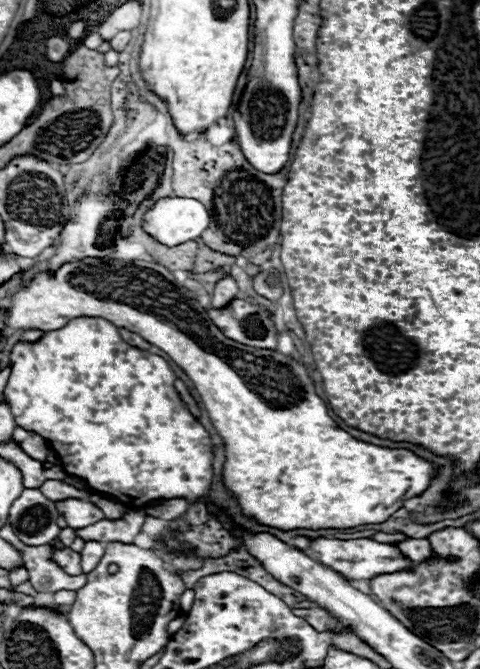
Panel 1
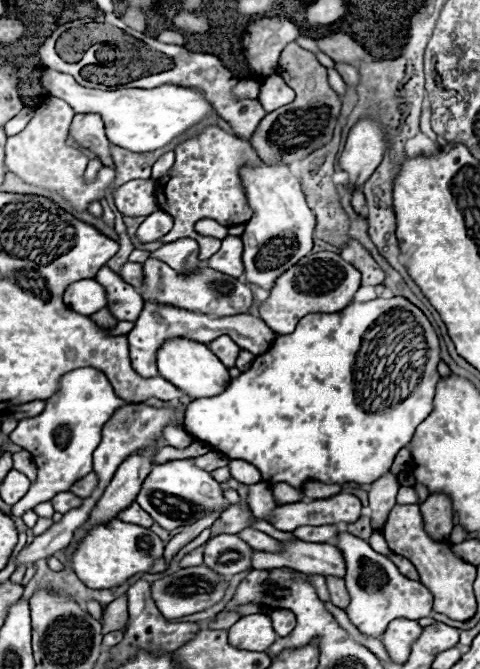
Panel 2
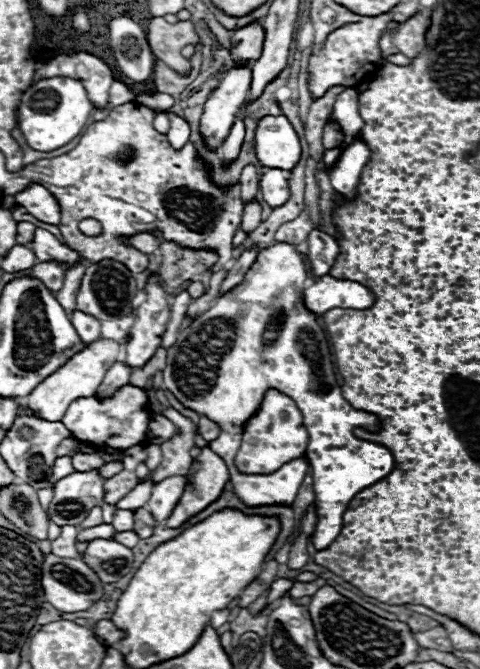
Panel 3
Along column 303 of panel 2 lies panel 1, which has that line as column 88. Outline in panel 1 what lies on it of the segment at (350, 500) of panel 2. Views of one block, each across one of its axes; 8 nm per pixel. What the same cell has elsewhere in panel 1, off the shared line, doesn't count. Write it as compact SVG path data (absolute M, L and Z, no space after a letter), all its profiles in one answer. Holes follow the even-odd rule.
M76 498L64 500L64 502L58 502L56 508L58 508L60 514L64 514L68 526L74 528L74 530L86 528L86 526L96 524L98 520L104 518L102 510L88 500L76 500Z

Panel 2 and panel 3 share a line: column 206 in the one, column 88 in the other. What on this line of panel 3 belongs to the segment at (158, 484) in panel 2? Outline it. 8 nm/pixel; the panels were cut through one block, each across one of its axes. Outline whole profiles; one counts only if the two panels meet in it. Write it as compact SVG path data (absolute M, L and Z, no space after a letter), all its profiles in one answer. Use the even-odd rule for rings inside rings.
M74 472L74 474L68 474L66 478L58 480L54 484L54 498L48 506L48 516L54 524L58 526L66 526L66 524L72 524L72 526L78 526L90 512L90 508L94 506L100 506L102 504L102 484L104 484L104 478L100 478L94 472Z

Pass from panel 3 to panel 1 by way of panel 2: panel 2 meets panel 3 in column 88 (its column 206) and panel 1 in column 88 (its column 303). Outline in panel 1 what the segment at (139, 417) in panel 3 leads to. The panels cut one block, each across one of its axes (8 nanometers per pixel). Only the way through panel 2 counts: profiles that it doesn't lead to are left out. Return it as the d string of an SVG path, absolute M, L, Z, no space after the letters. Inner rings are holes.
M102 318L72 320L70 324L66 324L60 330L46 332L46 336L36 344L24 344L24 342L16 344L14 350L12 350L10 360L12 360L12 376L8 380L4 396L8 398L8 402L12 406L16 424L22 426L24 430L32 430L32 432L40 434L42 438L46 438L50 448L58 454L58 460L60 460L64 472L68 472L72 476L78 476L94 492L116 496L128 508L140 508L150 500L170 500L170 498L180 498L180 496L186 498L188 502L194 502L200 496L208 494L210 482L212 482L212 442L210 442L210 434L204 430L204 426L198 420L192 418L192 414L180 402L180 396L174 390L176 376L174 376L170 364L156 354L142 352L140 348L130 348L128 344L124 344L124 340L118 336L118 328L114 324L110 324Z

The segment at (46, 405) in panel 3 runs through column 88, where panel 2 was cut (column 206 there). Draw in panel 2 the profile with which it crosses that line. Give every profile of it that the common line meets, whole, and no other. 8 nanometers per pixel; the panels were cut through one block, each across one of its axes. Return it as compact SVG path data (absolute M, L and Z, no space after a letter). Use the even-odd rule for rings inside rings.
M180 336L166 340L158 348L156 358L158 358L156 360L158 374L164 376L174 386L178 386L182 392L188 392L188 396L192 398L216 396L218 392L224 392L224 388L228 386L228 380L230 380L228 368L224 368L224 364L220 364L220 360L212 354L212 350L202 342L194 342L194 340L180 338Z

